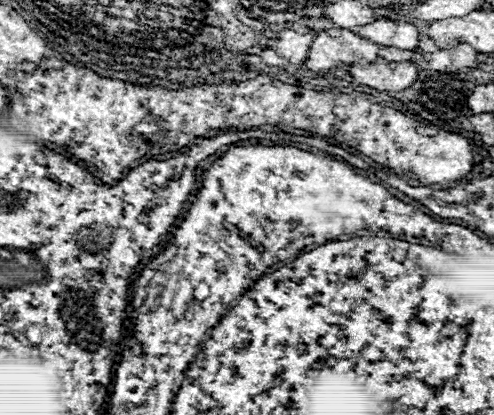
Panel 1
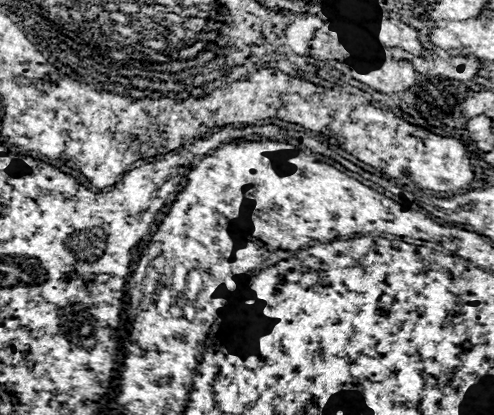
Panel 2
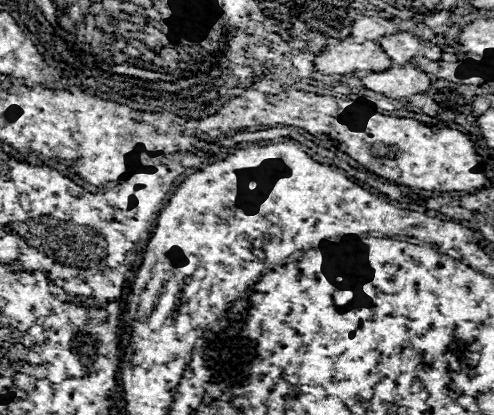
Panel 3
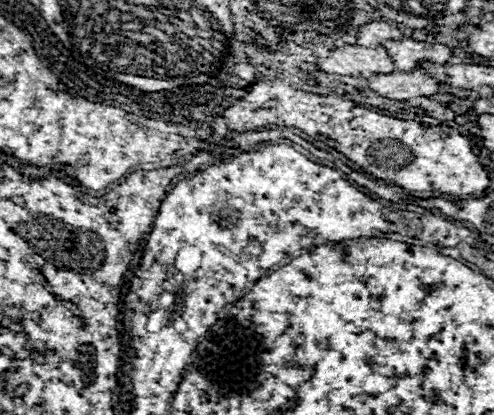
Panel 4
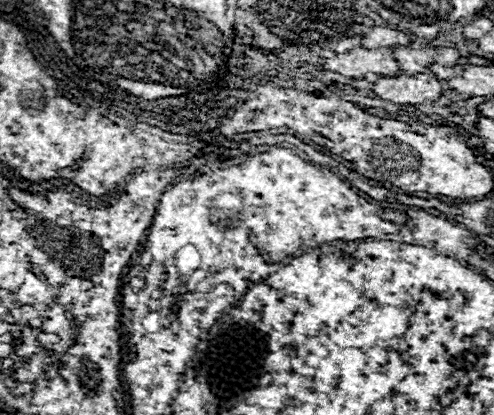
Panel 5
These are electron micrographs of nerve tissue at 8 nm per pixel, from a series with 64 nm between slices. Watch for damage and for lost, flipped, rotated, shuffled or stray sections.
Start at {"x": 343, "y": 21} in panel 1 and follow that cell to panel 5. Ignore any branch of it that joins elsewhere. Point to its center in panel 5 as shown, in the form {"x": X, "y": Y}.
{"x": 380, "y": 37}

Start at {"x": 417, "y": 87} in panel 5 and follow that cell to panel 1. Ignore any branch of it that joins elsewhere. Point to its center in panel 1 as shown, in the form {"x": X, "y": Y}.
{"x": 396, "y": 77}

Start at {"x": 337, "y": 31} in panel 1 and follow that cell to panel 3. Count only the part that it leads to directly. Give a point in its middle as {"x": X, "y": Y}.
{"x": 344, "y": 58}

